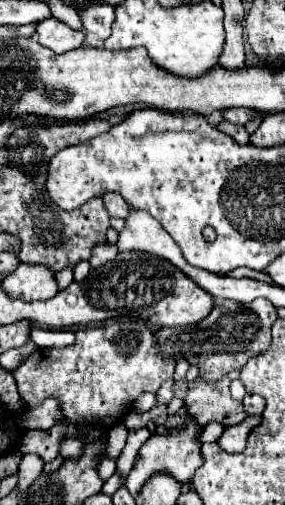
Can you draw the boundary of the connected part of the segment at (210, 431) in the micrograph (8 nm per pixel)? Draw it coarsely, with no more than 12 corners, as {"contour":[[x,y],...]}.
{"contour":[[212,421],[204,426],[200,442],[216,442],[225,427]]}

